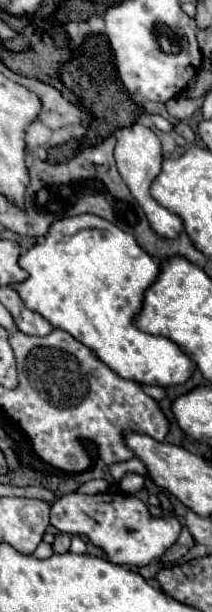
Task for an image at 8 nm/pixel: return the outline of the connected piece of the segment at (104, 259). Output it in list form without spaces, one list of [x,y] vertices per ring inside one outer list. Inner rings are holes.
[[[94,214],[60,218],[40,242],[20,254],[18,264],[28,272],[28,278],[16,286],[24,306],[42,314],[54,328],[70,332],[118,376],[158,386],[182,384],[190,378],[194,364],[174,342],[132,326],[142,294],[160,270],[158,260],[148,256],[132,234]],[[78,232],[80,242],[74,240]]]

